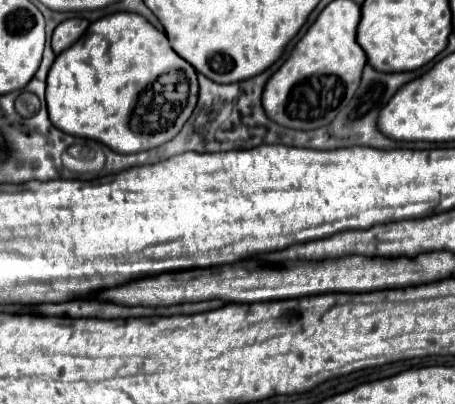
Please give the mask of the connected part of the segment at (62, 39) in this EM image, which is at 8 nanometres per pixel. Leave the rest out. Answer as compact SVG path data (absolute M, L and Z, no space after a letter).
M72 17L62 21L52 35L52 49L54 53L62 53L64 49L68 49L72 43L78 41L78 37L88 29L88 21L82 17Z

